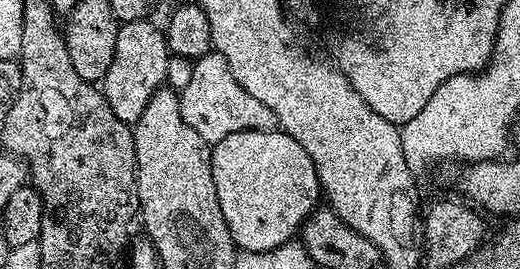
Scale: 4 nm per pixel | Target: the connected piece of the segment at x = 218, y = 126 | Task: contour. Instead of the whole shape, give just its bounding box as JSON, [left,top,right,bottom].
[178,51,276,143]

